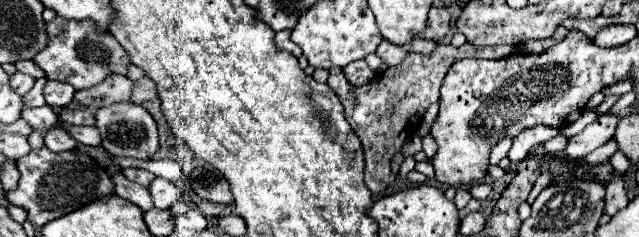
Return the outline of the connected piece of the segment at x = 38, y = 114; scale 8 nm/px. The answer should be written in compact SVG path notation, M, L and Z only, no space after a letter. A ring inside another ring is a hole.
M42 105L42 107L34 107L34 109L24 109L22 117L34 127L34 133L28 137L28 143L32 149L40 149L40 145L44 145L42 137L44 133L58 121L58 117L54 115L52 107Z

